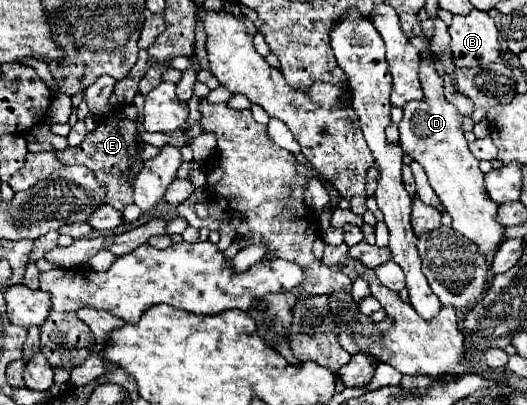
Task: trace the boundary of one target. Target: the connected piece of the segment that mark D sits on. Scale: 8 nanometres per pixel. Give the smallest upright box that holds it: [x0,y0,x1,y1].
[398,58,504,258]

